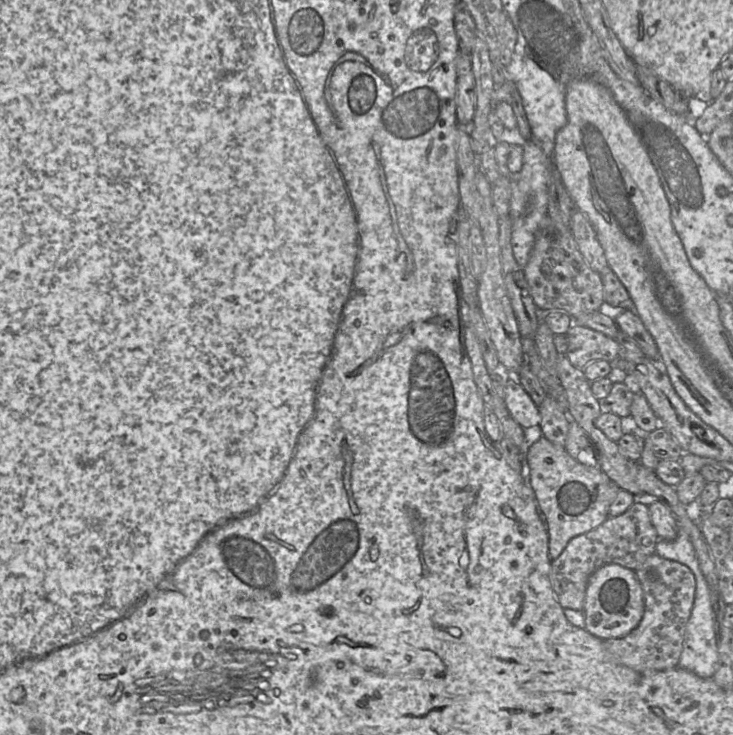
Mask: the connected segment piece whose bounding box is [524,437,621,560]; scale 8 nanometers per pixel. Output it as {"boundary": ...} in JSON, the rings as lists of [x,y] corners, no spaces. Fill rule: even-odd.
{"boundary":[[[545,437],[528,448],[524,463],[537,505],[546,518],[549,556],[554,560],[572,538],[593,530],[609,517],[609,508],[621,489],[599,467],[578,463],[563,446]]]}

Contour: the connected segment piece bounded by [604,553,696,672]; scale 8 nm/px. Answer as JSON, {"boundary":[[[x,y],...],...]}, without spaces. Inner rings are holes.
{"boundary":[[[656,553],[645,560],[636,575],[645,602],[642,620],[628,635],[604,640],[604,646],[617,662],[638,672],[675,668],[683,651],[686,625],[694,604],[695,576],[686,565]]]}

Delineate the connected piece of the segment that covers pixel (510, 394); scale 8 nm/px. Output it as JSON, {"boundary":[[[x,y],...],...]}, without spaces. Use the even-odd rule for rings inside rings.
{"boundary":[[[513,375],[504,386],[504,403],[510,416],[523,429],[540,424],[538,407]]]}

